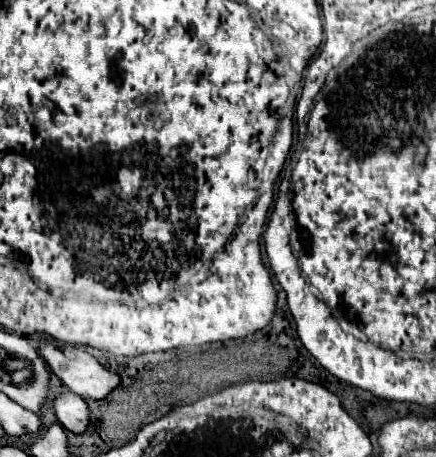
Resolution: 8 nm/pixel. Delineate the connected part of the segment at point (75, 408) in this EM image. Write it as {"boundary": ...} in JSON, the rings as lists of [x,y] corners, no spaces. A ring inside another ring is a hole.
{"boundary":[[[76,393],[60,395],[54,401],[54,409],[56,409],[56,417],[62,423],[62,427],[76,433],[76,435],[82,435],[82,431],[86,431],[86,427],[90,425],[88,405]]]}

